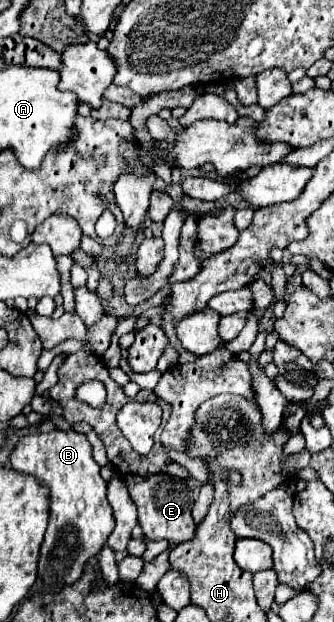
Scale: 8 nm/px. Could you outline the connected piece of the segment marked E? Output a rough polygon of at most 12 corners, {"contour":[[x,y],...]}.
{"contour":[[170,475],[126,477],[150,541],[194,539],[194,493]]}

